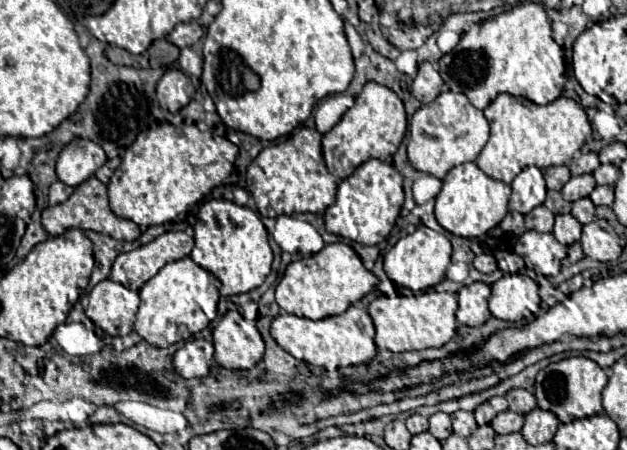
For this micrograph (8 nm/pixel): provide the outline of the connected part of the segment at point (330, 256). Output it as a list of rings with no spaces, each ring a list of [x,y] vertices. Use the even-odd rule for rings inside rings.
[[[347,243],[325,245],[313,257],[305,257],[289,263],[283,279],[275,289],[275,297],[281,309],[291,315],[307,319],[325,319],[331,315],[345,313],[349,305],[363,299],[377,285],[377,277],[367,271],[361,257]]]

